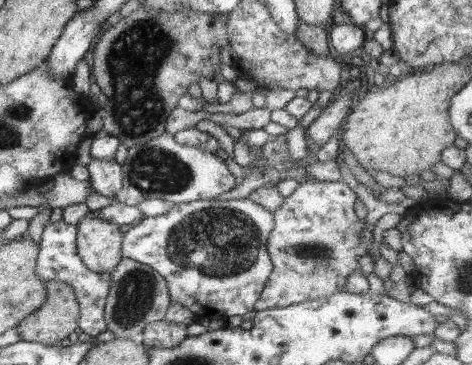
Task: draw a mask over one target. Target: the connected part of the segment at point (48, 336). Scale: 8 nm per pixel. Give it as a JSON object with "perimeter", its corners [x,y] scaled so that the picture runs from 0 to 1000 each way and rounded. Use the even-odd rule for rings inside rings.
{"perimeter":[[[112,764],[95,784],[97,827],[34,896],[44,934],[112,948],[163,904],[169,836],[155,786],[142,784],[142,775]]]}

